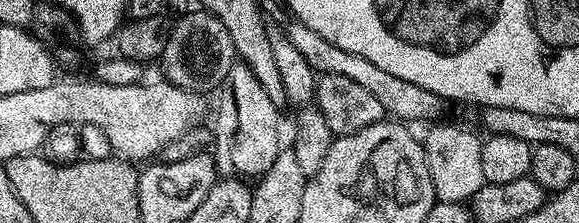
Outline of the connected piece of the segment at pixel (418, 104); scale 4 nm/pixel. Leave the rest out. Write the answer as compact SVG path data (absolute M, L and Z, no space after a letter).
M297 21L291 24L291 27L285 28L286 36L290 38L292 45L296 45L304 61L308 61L308 65L312 65L312 69L319 76L335 75L336 77L349 77L350 80L356 81L356 85L368 89L368 93L372 93L372 97L380 101L383 112L391 120L401 121L406 125L415 125L414 123L427 122L426 124L429 124L431 121L443 118L444 101L436 93L431 93L428 89L420 89L420 85L412 85L408 81L403 81L401 77L392 77L392 73L387 73L377 65L372 65L372 61L364 61L364 57L356 53L348 53L332 41L324 41L324 37L320 37L320 33L316 33L308 25Z

